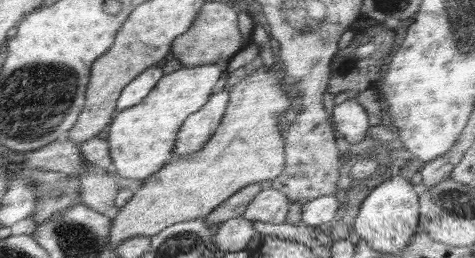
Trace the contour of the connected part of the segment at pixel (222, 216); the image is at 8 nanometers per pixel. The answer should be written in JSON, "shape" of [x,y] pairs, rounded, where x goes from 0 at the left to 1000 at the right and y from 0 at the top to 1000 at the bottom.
{"shape":[[[531,709],[518,717],[512,733],[499,740],[459,795],[444,826],[438,826],[427,845],[434,849],[434,868],[442,880],[455,880],[465,860],[503,841],[520,810],[524,783],[549,740],[554,725],[549,709]]]}

